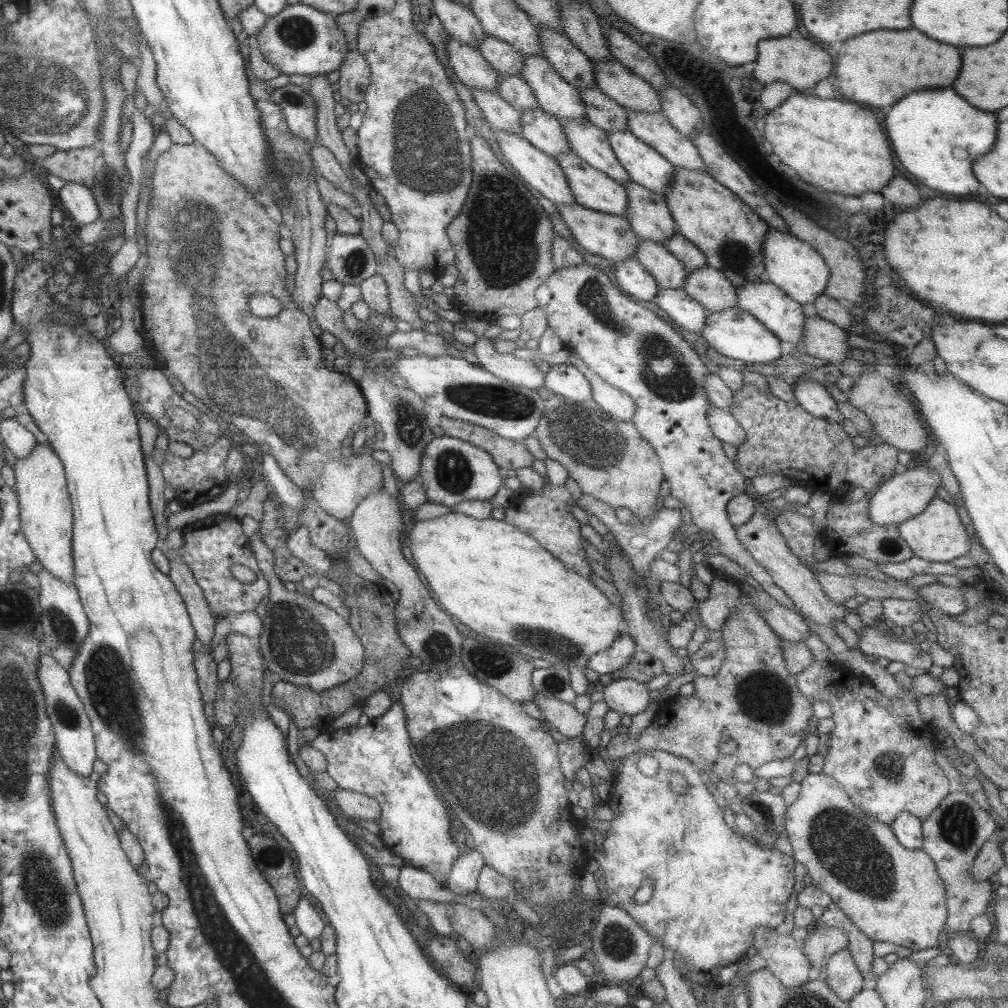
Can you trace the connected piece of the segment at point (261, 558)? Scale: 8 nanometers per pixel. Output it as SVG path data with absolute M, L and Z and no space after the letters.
M259 530L248 542L259 570L268 582L269 601L265 605L258 642L259 654L273 678L308 686L321 693L357 676L362 669L365 652L348 622L328 606L315 602L306 592L285 590L274 572L273 553L261 543Z

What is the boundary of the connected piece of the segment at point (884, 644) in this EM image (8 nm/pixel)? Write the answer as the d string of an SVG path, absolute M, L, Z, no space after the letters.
M871 626L865 627L858 636L857 649L864 655L889 662L903 662L906 667L921 669L922 672L927 672L932 665L929 654L920 650L918 644L887 638Z

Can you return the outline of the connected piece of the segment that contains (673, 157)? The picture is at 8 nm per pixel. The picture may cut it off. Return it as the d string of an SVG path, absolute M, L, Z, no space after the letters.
M627 111L626 128L641 142L654 148L665 160L677 168L705 172L694 144L675 130L662 114Z

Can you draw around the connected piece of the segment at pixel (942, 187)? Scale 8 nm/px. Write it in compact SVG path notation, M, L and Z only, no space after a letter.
M951 88L919 90L907 94L891 106L885 116L885 132L897 160L901 160L905 170L909 170L929 188L953 196L981 192L981 184L975 180L971 164L976 158L987 154L995 144L995 114L969 106Z

